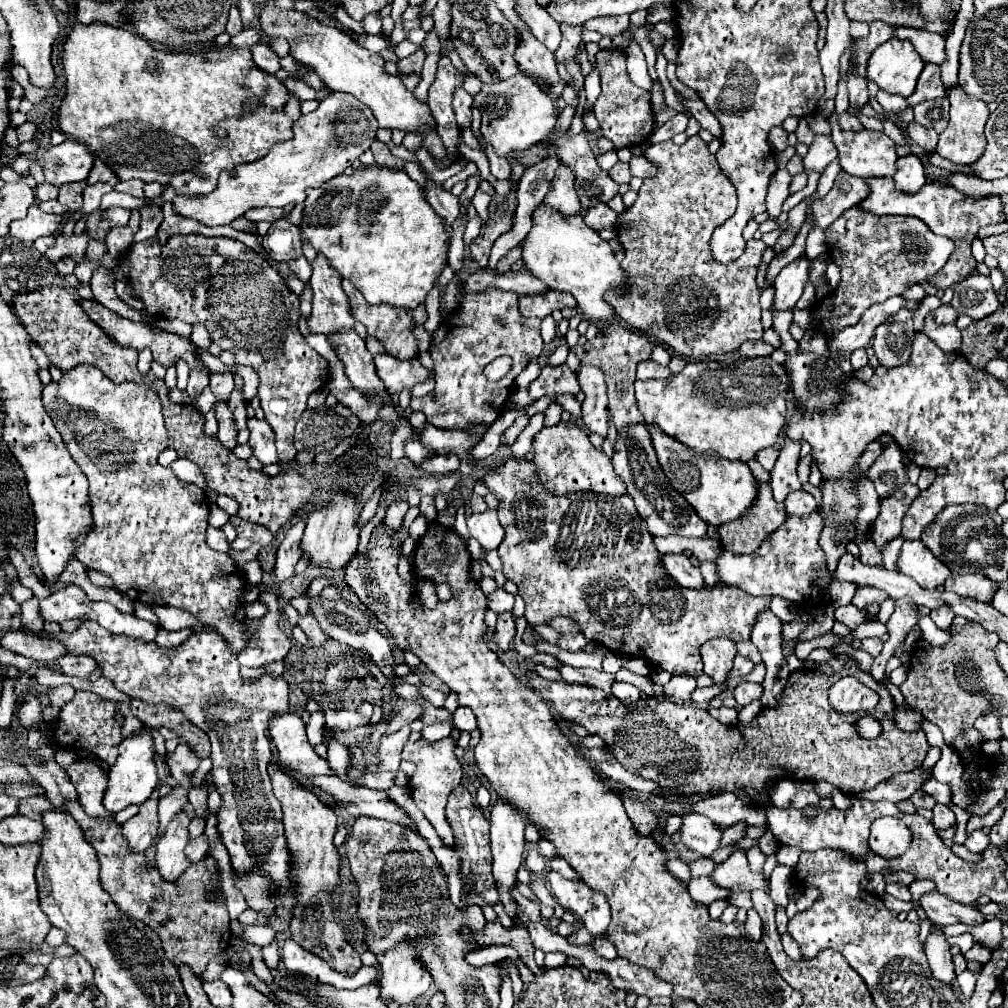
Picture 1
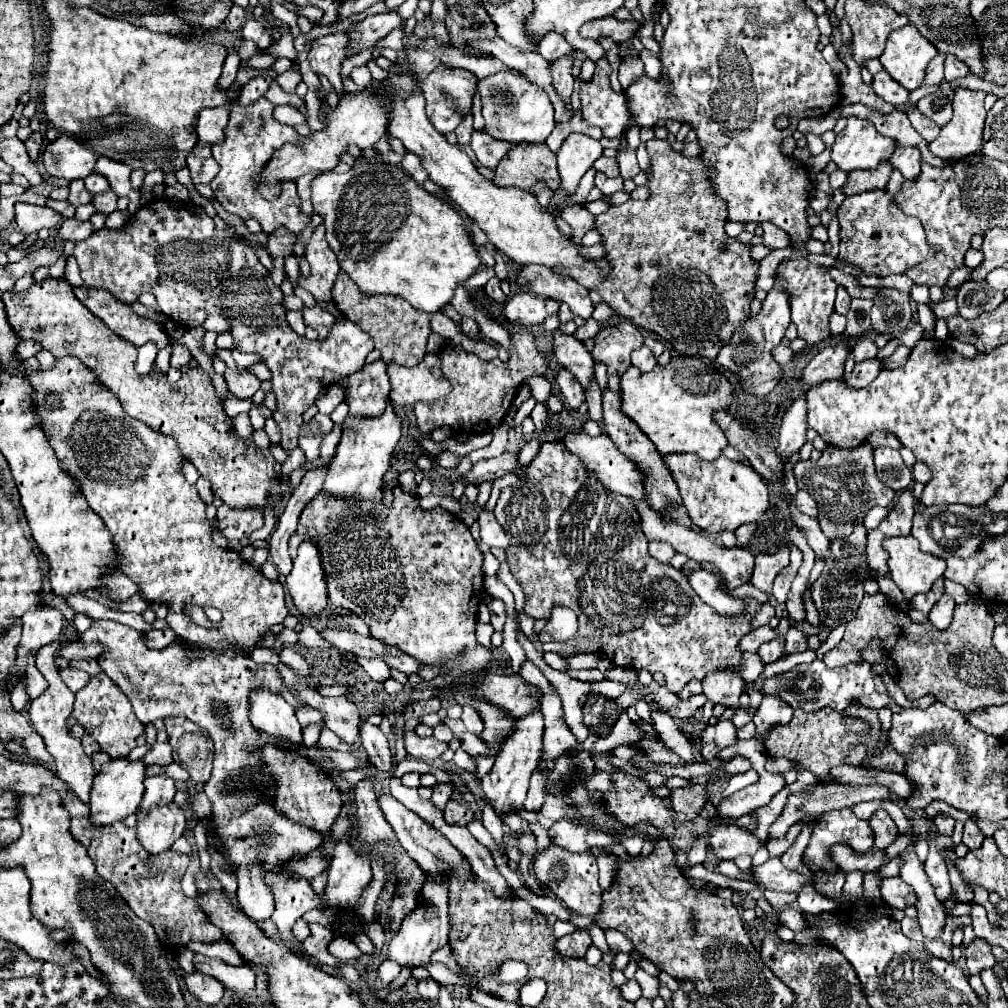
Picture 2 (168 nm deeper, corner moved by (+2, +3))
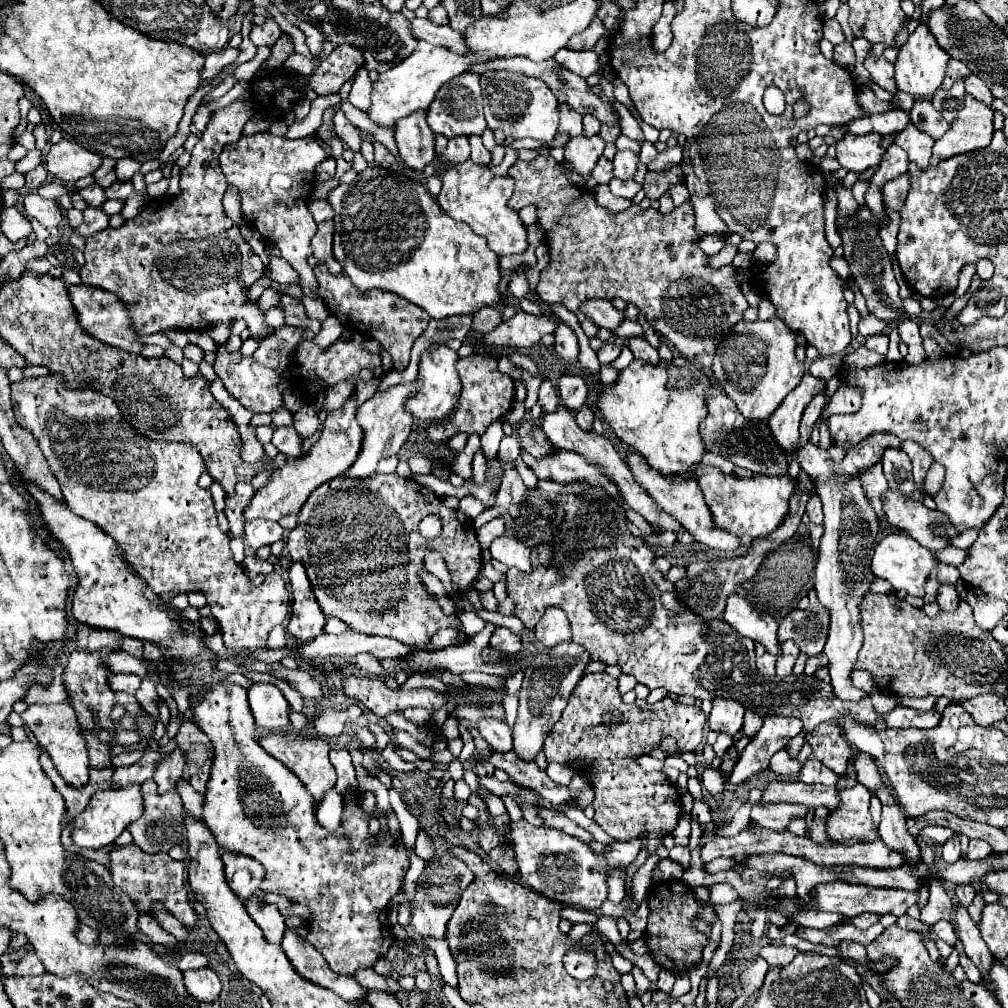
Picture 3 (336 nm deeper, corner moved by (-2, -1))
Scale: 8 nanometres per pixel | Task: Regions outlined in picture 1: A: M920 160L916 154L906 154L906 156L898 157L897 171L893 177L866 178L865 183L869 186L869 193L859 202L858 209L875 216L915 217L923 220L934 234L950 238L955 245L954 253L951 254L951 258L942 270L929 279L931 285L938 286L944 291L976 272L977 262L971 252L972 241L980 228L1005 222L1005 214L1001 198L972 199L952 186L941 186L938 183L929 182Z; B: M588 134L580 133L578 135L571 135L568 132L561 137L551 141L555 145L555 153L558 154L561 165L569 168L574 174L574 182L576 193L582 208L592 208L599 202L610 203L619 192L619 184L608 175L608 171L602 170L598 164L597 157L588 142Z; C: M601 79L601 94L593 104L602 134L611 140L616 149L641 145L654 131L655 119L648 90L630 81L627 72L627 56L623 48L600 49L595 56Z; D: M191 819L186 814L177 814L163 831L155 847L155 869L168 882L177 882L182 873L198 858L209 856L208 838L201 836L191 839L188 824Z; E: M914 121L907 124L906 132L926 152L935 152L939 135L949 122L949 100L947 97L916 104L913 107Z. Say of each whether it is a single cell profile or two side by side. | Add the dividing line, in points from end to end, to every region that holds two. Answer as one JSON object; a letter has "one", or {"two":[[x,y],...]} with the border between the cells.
{"A":{"two":[[893,177],[894,185],[898,189],[911,194],[915,193],[928,180]]},"B":"one","C":"one","D":{"two":[[191,839],[184,849],[185,856],[191,862]]},"E":{"two":[[914,121],[930,127],[938,135]]}}

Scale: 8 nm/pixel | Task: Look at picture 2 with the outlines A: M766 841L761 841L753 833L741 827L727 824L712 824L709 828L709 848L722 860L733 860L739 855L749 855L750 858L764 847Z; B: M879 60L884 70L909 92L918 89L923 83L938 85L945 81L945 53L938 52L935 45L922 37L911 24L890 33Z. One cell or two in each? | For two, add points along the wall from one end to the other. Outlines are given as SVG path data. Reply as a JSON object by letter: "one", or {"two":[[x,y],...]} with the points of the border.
{"A":"one","B":{"two":[[939,52],[927,64],[923,82]]}}

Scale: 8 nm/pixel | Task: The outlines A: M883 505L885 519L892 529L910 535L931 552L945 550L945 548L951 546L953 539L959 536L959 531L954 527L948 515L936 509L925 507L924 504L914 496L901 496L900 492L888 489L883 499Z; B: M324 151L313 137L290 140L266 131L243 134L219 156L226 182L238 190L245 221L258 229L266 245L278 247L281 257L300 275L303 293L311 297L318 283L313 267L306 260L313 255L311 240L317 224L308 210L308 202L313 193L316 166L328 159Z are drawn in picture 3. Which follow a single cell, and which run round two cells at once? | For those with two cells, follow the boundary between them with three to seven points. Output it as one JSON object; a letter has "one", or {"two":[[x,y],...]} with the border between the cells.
{"A":"one","B":"one"}

